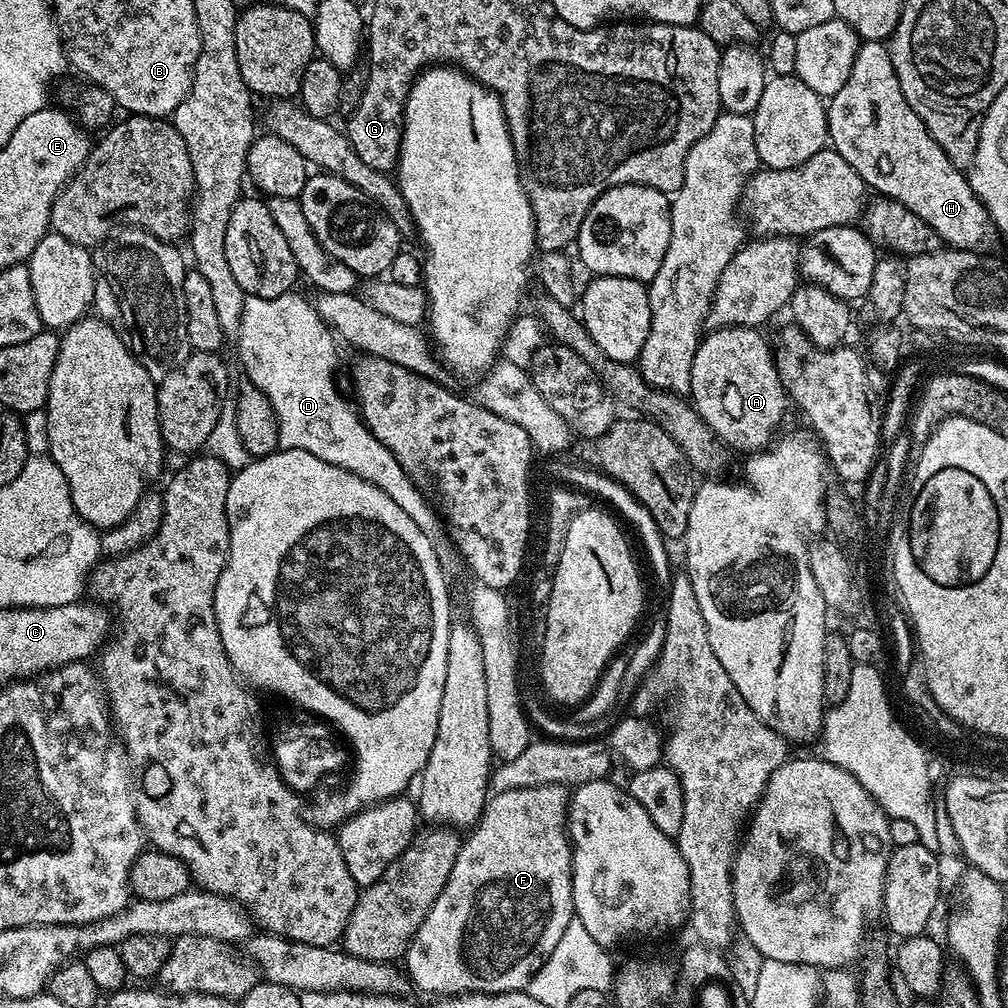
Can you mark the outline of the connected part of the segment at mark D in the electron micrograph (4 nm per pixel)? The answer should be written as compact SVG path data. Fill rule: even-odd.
M291 291L278 298L247 297L244 301L244 308L240 312L240 329L234 334L236 348L240 351L240 364L244 367L244 376L258 390L264 392L266 398L269 399L270 406L273 407L280 427L279 447L306 450L314 454L314 458L322 458L322 462L330 462L334 466L358 474L358 478L390 494L390 499L398 502L398 506L402 506L402 510L406 510L410 518L424 516L424 512L433 509L430 500L420 496L419 490L416 489L419 487L412 477L407 472L400 471L398 458L394 458L391 450L382 446L378 438L374 438L374 434L364 424L359 411L351 403L348 405L336 389L337 341L334 339L332 329L316 313L315 303L303 300L302 297L296 295L295 291Z

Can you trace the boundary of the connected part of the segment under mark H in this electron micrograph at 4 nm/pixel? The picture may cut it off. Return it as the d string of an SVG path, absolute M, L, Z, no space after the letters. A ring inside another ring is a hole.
M866 40L859 45L853 60L853 69L845 85L827 101L828 137L833 152L842 154L850 166L864 179L865 185L881 197L898 200L906 210L910 210L926 226L940 236L949 248L965 250L988 250L992 236L997 235L996 225L992 223L986 206L979 196L974 194L967 175L950 162L950 158L934 142L930 130L914 114L900 89L898 74L892 65L892 56L888 53L888 44L878 40Z

